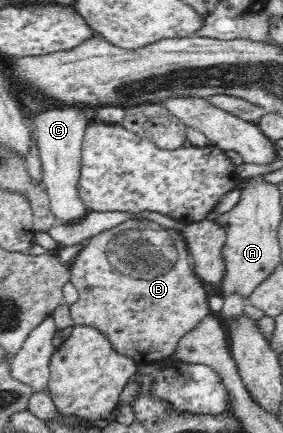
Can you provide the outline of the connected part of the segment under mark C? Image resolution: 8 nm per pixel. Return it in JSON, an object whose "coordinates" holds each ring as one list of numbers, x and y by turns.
{"coordinates":[[82,105,58,107,31,117,35,129,35,144,39,149,43,168,42,187,50,200,52,215,60,225,79,224,90,213,79,191,83,138,87,126,85,109]]}

